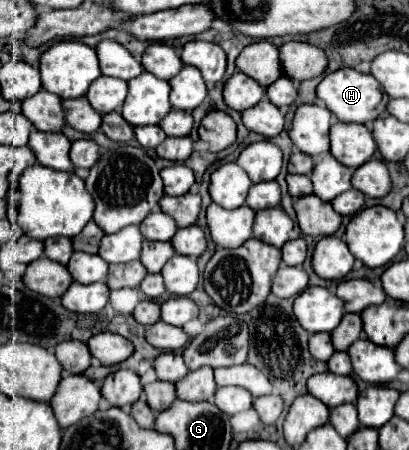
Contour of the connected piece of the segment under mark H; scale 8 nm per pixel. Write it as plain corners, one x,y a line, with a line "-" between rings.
340,68
324,76
324,80
316,88
316,94
326,104
326,108
332,114
336,114
340,122
360,122
360,124
376,120
385,111
390,99
385,92
382,92
382,86
376,82
374,76
356,72
354,68

